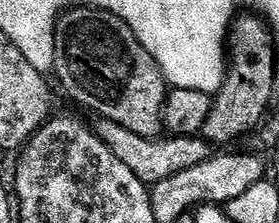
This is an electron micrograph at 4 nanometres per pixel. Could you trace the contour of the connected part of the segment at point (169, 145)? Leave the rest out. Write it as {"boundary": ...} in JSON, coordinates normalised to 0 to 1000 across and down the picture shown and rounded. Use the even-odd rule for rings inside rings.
{"boundary":[[[376,529],[351,538],[348,601],[362,632],[434,722],[434,740],[455,744],[477,771],[477,794],[491,794],[530,830],[573,821],[591,794],[613,794],[663,758],[685,758],[692,740],[720,740],[720,722],[756,709],[763,691],[760,646],[724,614],[695,605],[613,605],[609,614],[505,614],[491,596],[462,596],[419,543],[391,543]]]}

